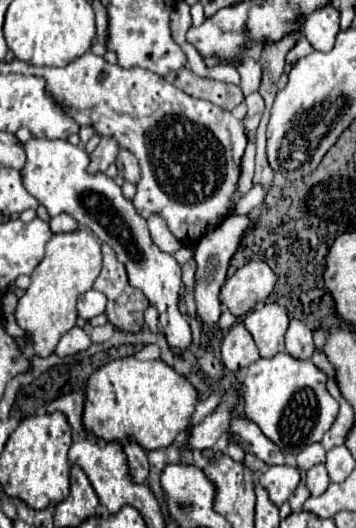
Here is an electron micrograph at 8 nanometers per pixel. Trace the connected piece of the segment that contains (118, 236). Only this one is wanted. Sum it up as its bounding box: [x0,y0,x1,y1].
[22,139,192,353]

